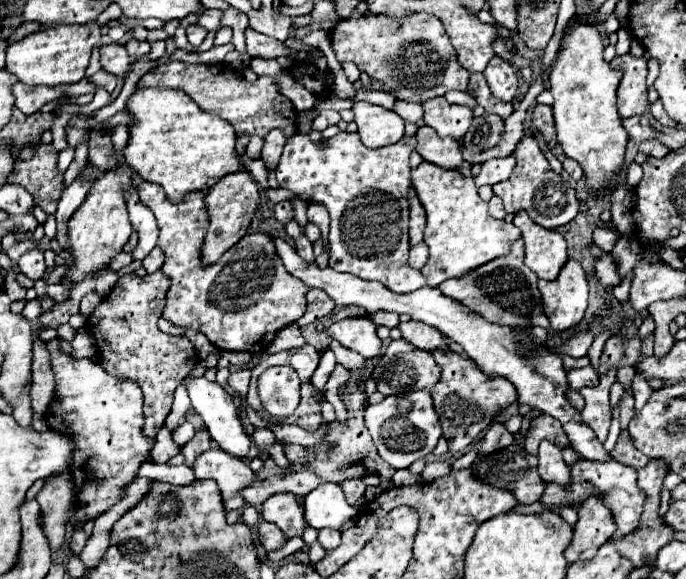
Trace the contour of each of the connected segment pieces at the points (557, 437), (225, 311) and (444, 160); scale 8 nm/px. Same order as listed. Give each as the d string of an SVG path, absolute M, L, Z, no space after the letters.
M539 415L533 419L531 427L529 427L529 433L525 437L525 449L531 453L531 455L537 455L537 449L539 449L539 443L543 439L549 439L551 443L555 443L557 447L567 447L571 445L563 427L561 425L555 425L557 421L551 417L551 415Z
M143 181L137 191L141 201L153 211L161 231L157 241L165 251L165 265L161 271L171 279L167 307L163 311L165 319L205 333L221 351L263 353L277 331L305 313L305 295L309 287L285 271L271 233L255 231L245 235L221 257L221 261L203 267L199 251L207 233L205 195L201 191L191 191L179 203L171 203L165 197L163 187L147 181Z
M421 127L417 131L417 153L439 167L455 169L463 163L461 147L455 139L443 139L431 127Z

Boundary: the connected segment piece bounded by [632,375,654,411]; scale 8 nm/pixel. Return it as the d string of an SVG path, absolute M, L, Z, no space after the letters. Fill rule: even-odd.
M635 375L632 382L632 391L635 399L636 411L641 409L645 405L647 399L654 392L653 389L651 389L651 387L647 383L647 381L640 375Z

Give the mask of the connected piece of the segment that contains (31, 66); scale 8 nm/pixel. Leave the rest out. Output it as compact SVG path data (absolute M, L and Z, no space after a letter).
M87 21L83 25L55 25L55 27L47 27L41 29L37 33L27 35L21 41L15 41L7 47L7 71L13 71L13 75L25 83L25 85L69 85L69 83L79 83L85 77L85 69L89 65L89 57L91 57L91 49L95 43L99 43L101 39L101 27L97 21Z

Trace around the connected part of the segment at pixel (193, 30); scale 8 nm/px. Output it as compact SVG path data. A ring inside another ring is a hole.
M189 25L189 29L187 29L187 39L189 39L189 43L191 43L193 47L199 47L199 45L205 41L205 37L207 37L207 29L203 29L203 27L199 27L199 25Z

